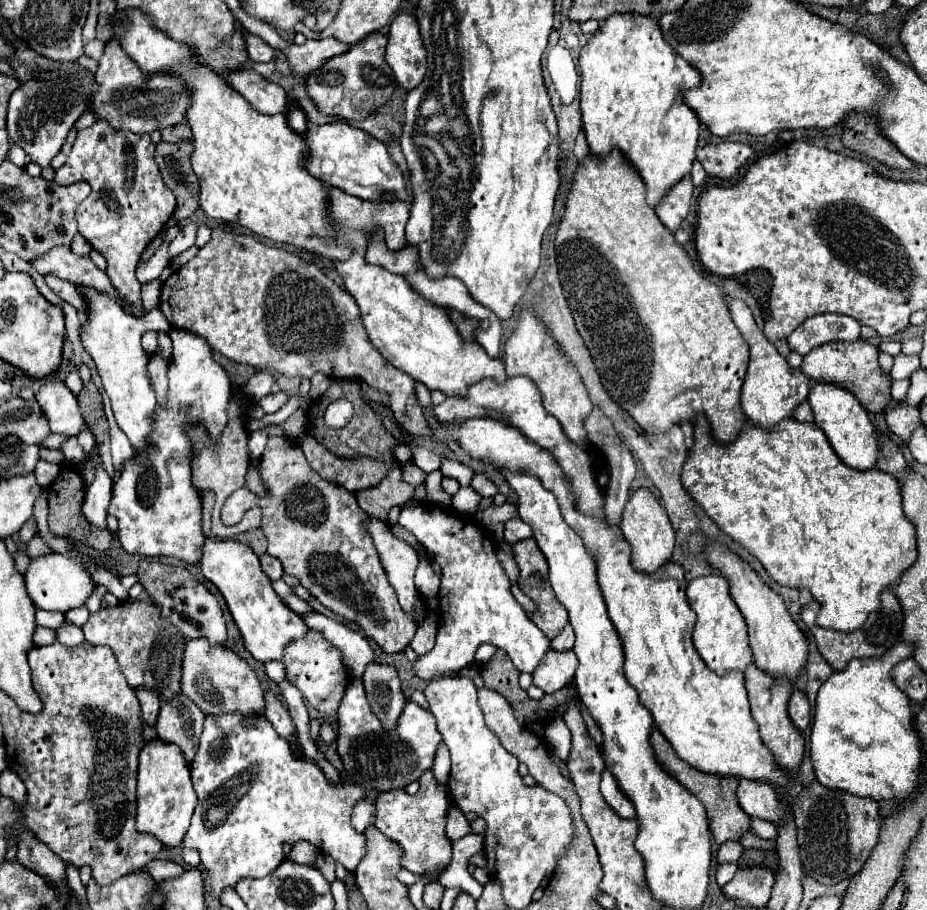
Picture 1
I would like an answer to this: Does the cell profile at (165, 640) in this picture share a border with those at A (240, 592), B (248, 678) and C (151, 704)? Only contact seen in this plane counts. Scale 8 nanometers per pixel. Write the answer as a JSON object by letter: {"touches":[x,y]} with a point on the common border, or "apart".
{"A":"apart","B":{"touches":[180,666]},"C":{"touches":[151,689]}}

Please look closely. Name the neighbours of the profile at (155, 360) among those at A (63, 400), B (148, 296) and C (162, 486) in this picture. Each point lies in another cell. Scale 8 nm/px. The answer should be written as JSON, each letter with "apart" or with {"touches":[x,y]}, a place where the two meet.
{"A":"apart","B":"apart","C":{"touches":[168,384]}}

